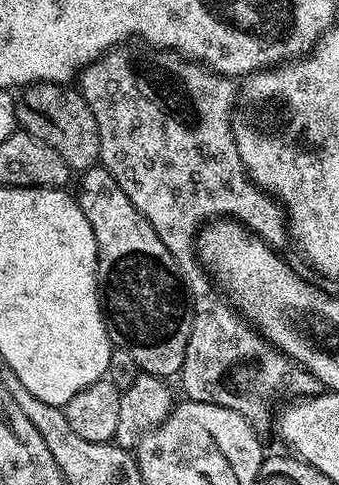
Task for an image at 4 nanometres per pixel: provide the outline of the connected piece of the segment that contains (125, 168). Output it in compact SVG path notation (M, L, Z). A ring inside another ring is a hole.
M148 45L133 46L114 47L79 72L81 96L87 101L91 113L95 113L95 125L99 125L100 166L106 167L111 177L119 181L119 189L123 189L131 205L147 217L151 229L155 229L159 241L167 245L171 257L175 257L179 265L185 294L193 309L191 333L187 337L187 349L179 372L181 387L185 390L184 398L190 403L210 403L235 409L253 428L265 433L275 419L273 398L276 395L311 399L322 394L321 382L319 377L303 369L295 360L288 359L280 349L272 347L241 318L233 304L215 286L200 259L195 257L195 248L197 232L206 221L218 217L237 220L270 245L286 242L285 209L272 195L249 181L243 161L235 149L232 122L235 100L239 95L238 84L230 76L219 75L175 51Z

